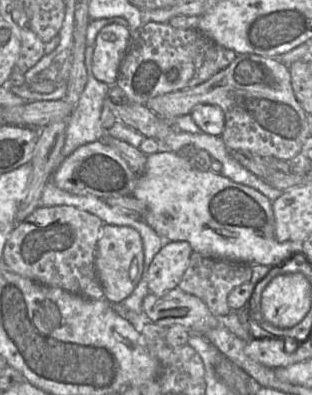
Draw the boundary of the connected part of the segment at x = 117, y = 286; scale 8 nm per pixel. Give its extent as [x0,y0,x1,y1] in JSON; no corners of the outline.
[95,224,144,304]

